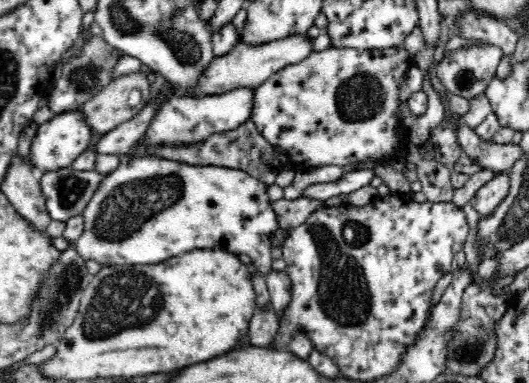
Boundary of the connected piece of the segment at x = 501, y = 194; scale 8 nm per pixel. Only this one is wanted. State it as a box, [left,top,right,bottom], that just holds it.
[472,172,510,219]

